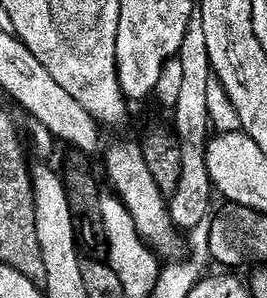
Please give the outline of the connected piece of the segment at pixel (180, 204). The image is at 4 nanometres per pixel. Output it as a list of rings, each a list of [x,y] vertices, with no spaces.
[[[194,17],[189,21],[189,29],[185,33],[185,41],[181,41],[181,49],[177,57],[181,61],[181,93],[177,97],[173,115],[175,115],[176,131],[174,134],[181,144],[181,179],[177,181],[177,189],[169,197],[169,206],[171,219],[175,222],[176,228],[180,232],[191,233],[202,228],[199,226],[203,222],[204,224],[208,222],[212,214],[211,195],[213,196],[205,158],[205,144],[209,139],[207,131],[212,130],[209,117],[209,93],[213,86],[213,72],[202,19]]]

